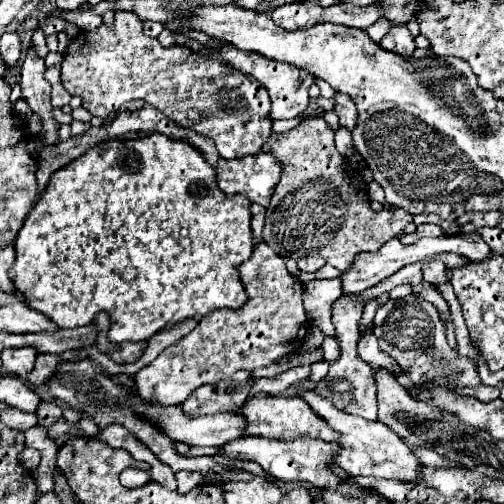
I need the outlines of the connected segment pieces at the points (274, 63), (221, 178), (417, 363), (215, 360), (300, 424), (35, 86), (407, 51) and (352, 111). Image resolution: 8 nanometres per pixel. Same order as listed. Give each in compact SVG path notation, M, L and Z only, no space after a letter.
M222 42L218 48L210 48L212 52L218 54L218 58L222 58L228 66L232 66L234 70L242 72L242 74L248 74L248 76L254 76L260 84L264 84L264 88L268 90L270 94L270 100L272 100L272 110L270 110L270 118L272 120L280 120L280 118L294 118L298 116L298 112L304 112L310 104L310 96L308 96L308 88L314 80L314 76L310 76L306 70L298 70L296 66L292 64L286 64L286 62L278 62L278 60L268 60L256 52L244 52L244 50L238 50L236 46L228 44L228 42Z
M262 152L234 160L220 158L216 166L216 182L224 194L244 194L248 200L268 208L270 196L248 196L248 192L258 192L258 180L262 182L262 176Z
M388 300L382 308L378 308L374 324L374 336L378 338L380 348L394 360L398 360L398 364L410 372L416 384L420 382L420 378L428 378L434 380L434 384L456 390L458 394L476 396L484 404L500 396L500 388L488 388L482 384L472 360L462 358L456 350L448 346L444 326L434 304L422 300Z
M260 242L254 246L252 256L240 264L240 278L248 292L248 302L238 310L223 308L223 316L214 316L214 312L202 316L188 336L168 346L154 362L136 372L134 390L140 398L164 406L180 404L198 386L216 384L238 370L254 372L300 348L308 324L302 306L302 282L286 272L284 258L266 242Z
M258 394L254 398L248 398L244 406L240 408L240 414L246 416L246 436L264 436L272 440L296 440L296 438L320 438L324 442L338 442L340 434L324 422L324 418L316 416L314 410L304 402L300 396L268 396Z
M30 48L24 56L22 64L22 76L20 76L20 86L22 86L22 96L30 104L32 112L36 112L42 122L42 136L54 136L58 122L52 118L52 104L50 104L50 84L44 80L44 60L36 56L36 52Z
M402 24L390 26L388 34L380 40L380 46L382 46L384 50L392 50L392 52L398 52L398 54L408 56L408 58L412 56L414 48L416 48L412 34L410 34L408 28L402 26Z
M334 94L334 112L336 112L336 116L340 118L340 124L344 126L344 128L348 128L348 130L352 130L352 126L356 124L356 116L358 116L358 112L356 112L356 106L354 106L354 102L352 102L352 98L348 98L346 94Z

